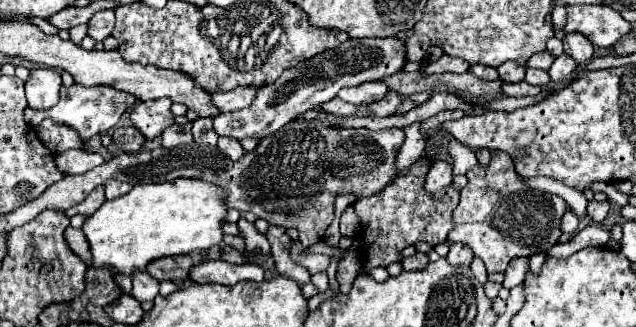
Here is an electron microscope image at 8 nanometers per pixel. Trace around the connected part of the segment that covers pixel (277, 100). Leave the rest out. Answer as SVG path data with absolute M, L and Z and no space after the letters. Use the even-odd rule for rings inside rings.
M348 39L334 51L326 51L314 55L294 69L286 69L276 83L270 83L258 91L254 105L232 111L220 113L214 117L214 131L218 137L234 137L234 139L264 139L278 129L282 129L288 121L306 113L308 109L318 109L322 103L336 97L342 87L360 85L364 81L378 81L384 75L398 73L406 63L406 47L400 39Z

